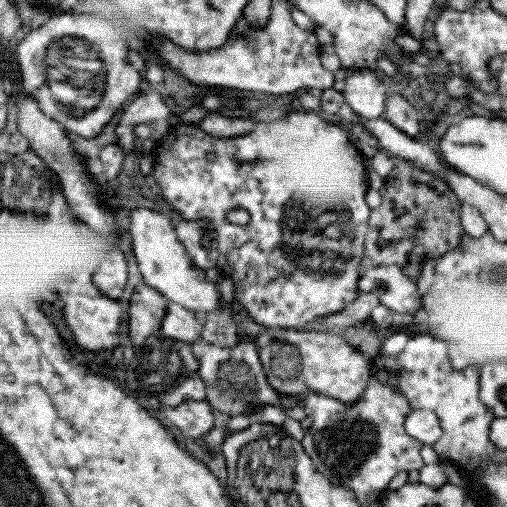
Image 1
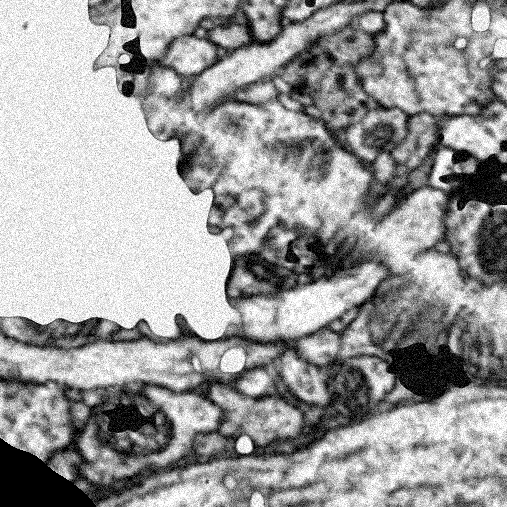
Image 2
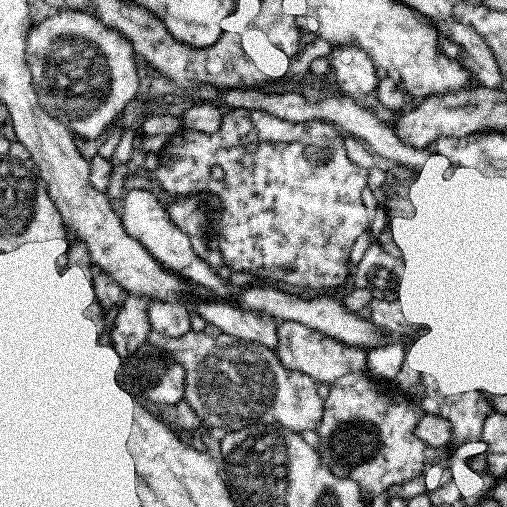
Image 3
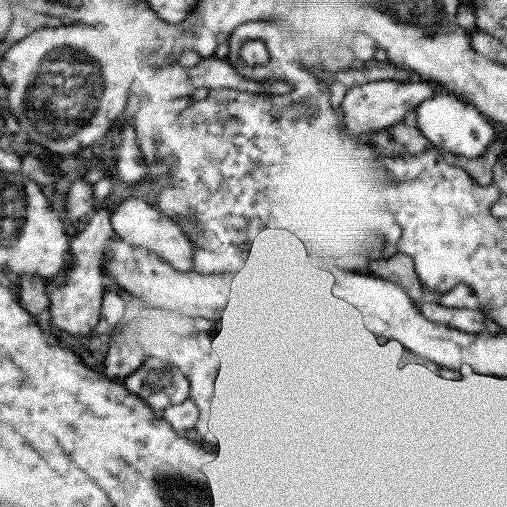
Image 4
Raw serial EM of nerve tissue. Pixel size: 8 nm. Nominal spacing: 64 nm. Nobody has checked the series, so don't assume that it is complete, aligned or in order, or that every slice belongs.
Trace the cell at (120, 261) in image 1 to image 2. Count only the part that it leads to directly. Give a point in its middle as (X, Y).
(255, 382)

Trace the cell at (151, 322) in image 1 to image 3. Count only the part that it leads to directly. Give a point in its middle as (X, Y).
(132, 324)

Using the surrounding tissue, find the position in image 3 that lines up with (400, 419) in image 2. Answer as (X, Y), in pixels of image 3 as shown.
(149, 426)

